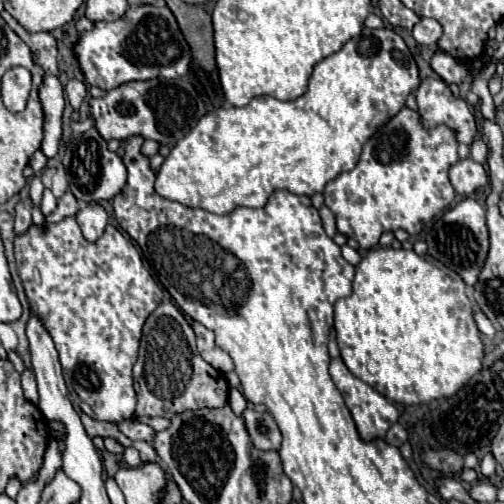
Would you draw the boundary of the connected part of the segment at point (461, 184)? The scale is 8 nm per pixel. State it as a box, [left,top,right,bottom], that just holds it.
[450,159,490,195]

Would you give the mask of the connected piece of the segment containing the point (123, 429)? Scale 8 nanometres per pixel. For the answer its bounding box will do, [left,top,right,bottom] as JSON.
[118,419,154,443]

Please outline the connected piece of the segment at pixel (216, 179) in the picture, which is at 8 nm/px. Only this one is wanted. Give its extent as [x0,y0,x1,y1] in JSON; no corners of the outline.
[154,27,420,215]

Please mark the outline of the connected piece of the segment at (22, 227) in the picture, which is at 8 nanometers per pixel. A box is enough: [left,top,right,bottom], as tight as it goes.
[16,201,32,233]

